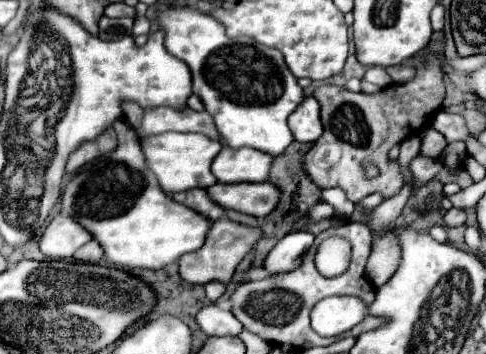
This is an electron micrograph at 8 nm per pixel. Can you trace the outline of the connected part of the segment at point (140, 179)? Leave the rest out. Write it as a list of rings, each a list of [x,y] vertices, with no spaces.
[[[124,119],[117,120],[113,128],[117,134],[117,150],[109,154],[109,168],[105,158],[85,164],[83,168],[87,170],[77,172],[67,182],[61,194],[61,210],[71,214],[81,226],[85,226],[93,234],[95,240],[101,242],[109,264],[115,268],[163,268],[179,260],[179,256],[199,250],[205,244],[211,220],[183,204],[177,204],[159,188],[155,174],[147,168],[147,162],[143,160],[141,142],[135,130]]]

